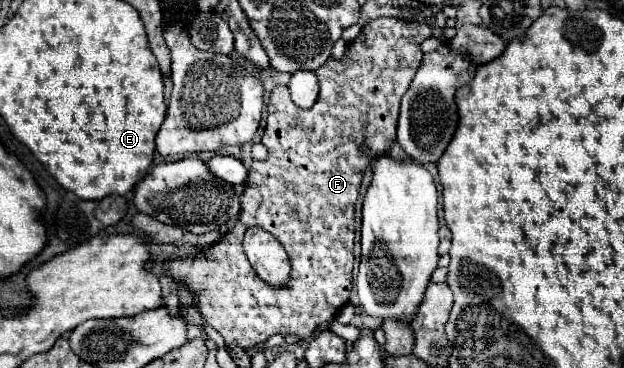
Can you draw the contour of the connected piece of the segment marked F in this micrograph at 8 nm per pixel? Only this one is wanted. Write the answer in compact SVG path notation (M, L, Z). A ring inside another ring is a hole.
M376 18L376 20L370 20L368 24L362 26L360 34L346 46L346 52L344 52L344 58L328 58L326 60L326 66L320 66L318 68L318 78L320 78L320 96L318 96L318 102L308 108L308 110L300 110L292 100L290 100L290 90L286 86L276 86L270 94L270 104L268 104L268 122L266 122L266 130L264 130L264 136L262 136L262 144L268 148L268 158L264 162L260 160L254 160L252 166L250 166L250 174L248 174L248 204L242 202L242 214L234 226L232 232L228 232L216 246L208 246L204 250L204 256L202 258L186 258L186 260L172 260L172 262L166 262L166 272L178 280L178 282L184 282L196 296L196 302L200 306L200 312L202 312L202 318L206 324L210 324L212 328L216 328L224 342L226 344L232 344L236 342L240 348L252 348L256 344L262 344L266 342L270 336L274 334L298 334L300 338L308 338L314 330L318 330L320 326L328 326L334 318L334 314L344 306L348 304L350 300L350 290L352 290L352 264L354 264L354 204L356 204L356 198L358 198L358 188L362 184L362 176L364 176L364 170L368 168L370 164L370 158L374 156L384 156L388 154L390 146L394 144L396 140L396 122L398 122L398 110L400 110L400 100L402 96L406 94L420 62L422 62L422 50L420 50L420 44L432 36L432 28L424 22L418 22L418 20L402 20L402 18ZM252 226L258 226L258 228L264 228L266 232L270 232L288 252L290 256L290 262L292 262L292 278L288 282L288 286L284 288L272 288L268 286L266 282L262 282L258 278L258 274L254 272L254 268L250 266L244 250L242 250L242 238L244 238L244 232Z

